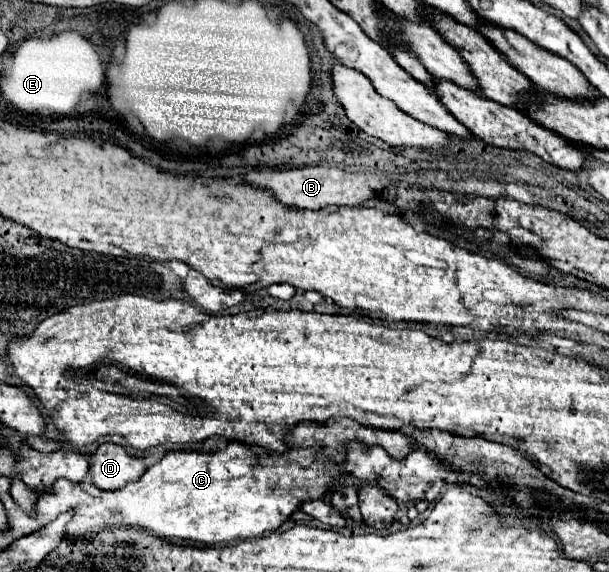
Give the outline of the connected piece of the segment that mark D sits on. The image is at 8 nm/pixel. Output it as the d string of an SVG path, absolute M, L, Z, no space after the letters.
M102 443L96 453L90 455L90 481L104 491L122 489L138 481L144 469L146 465L142 459L128 455L124 447L114 443Z

